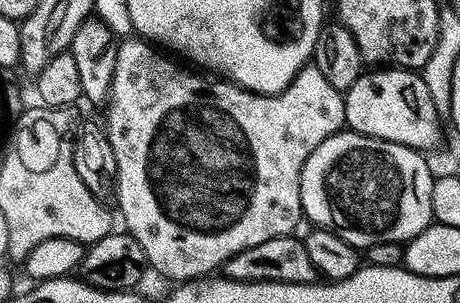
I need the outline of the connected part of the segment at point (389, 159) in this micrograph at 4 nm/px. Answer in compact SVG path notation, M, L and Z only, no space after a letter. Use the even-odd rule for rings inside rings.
M342 129L327 137L307 157L301 174L301 210L314 228L334 231L343 241L358 249L379 245L379 241L404 244L423 233L434 222L431 209L431 189L435 171L429 168L422 152L391 141L360 135L357 131Z

